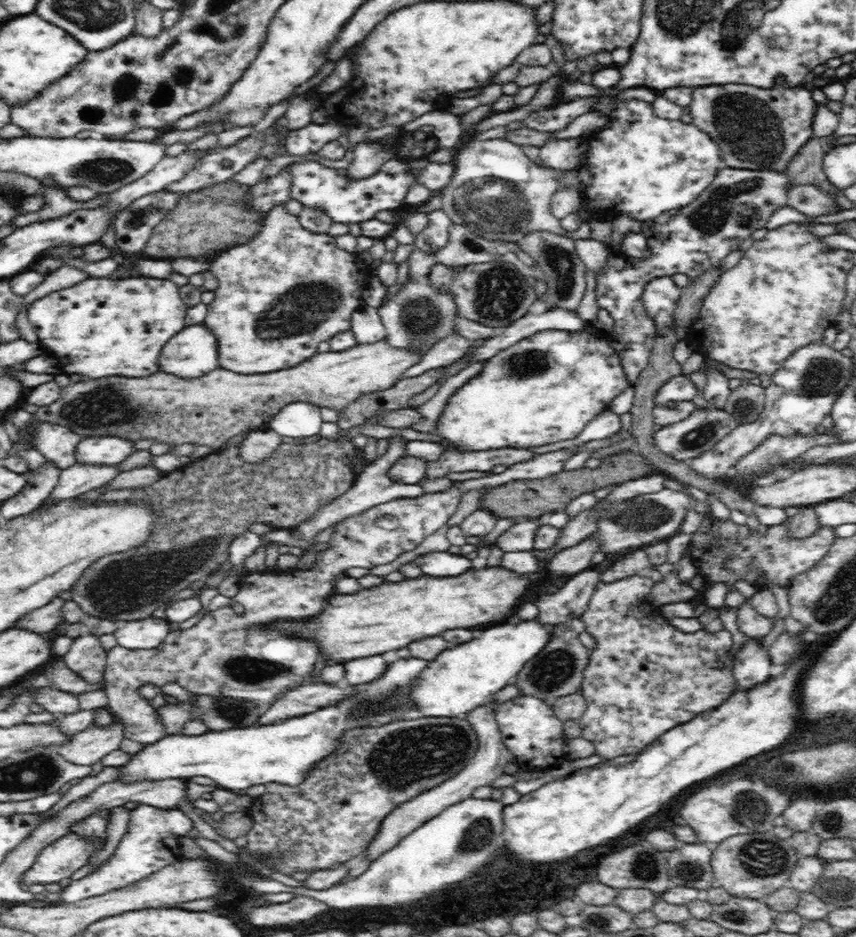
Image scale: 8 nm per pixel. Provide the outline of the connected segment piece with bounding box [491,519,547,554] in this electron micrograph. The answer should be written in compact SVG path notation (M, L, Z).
M528 519L519 520L518 524L498 536L491 548L496 546L504 554L506 552L530 552L535 548L534 538L537 528L546 523L546 519L541 522Z

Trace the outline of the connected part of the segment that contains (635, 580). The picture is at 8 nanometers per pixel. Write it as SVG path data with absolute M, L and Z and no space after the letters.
M630 576L610 584L601 581L588 602L586 612L580 616L585 624L585 631L594 637L596 646L590 649L589 664L580 684L579 692L586 699L586 710L580 716L578 725L580 737L592 742L594 754L604 760L624 754L638 754L650 747L664 732L687 723L704 711L719 707L738 690L733 668L708 668L702 662L702 652L698 648L698 642L702 638L726 638L724 646L730 650L733 644L730 632L726 629L708 632L703 628L692 633L678 630L657 608L649 604L647 597L654 584L654 580L642 576Z

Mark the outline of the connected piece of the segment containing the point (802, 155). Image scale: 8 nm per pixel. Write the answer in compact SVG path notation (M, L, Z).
M812 137L792 157L787 170L788 185L812 185L836 201L838 192L825 176L822 167L822 158L826 152L824 140Z

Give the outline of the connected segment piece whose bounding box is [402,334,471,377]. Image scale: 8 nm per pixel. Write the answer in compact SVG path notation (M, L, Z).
M448 336L448 340L440 340L432 352L427 352L418 364L414 364L402 374L403 377L414 377L422 375L428 370L446 368L458 359L462 358L464 352L470 346L469 339L463 336Z

